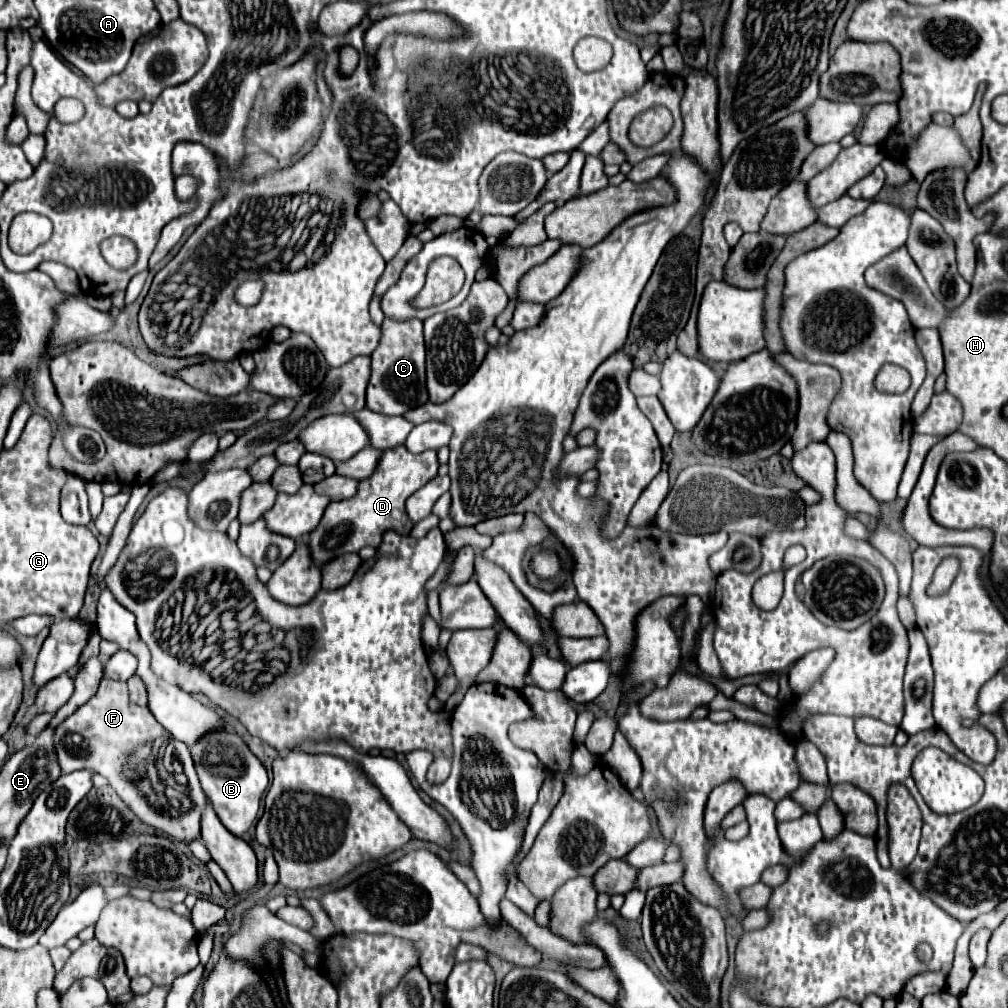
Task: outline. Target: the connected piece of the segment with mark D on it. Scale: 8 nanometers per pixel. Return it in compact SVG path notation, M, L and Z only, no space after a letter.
M395 447L395 451L383 453L383 463L379 463L379 471L371 475L371 479L363 479L355 497L345 501L333 501L319 527L313 529L305 541L311 559L315 565L323 567L343 553L359 553L359 549L371 545L379 547L383 535L387 531L395 531L399 535L409 535L413 523L405 515L405 499L421 489L427 481L437 475L437 453L427 451L423 455L411 455L405 447Z

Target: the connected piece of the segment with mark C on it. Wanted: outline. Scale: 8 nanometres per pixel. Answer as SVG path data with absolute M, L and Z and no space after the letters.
M407 319L383 321L383 343L371 355L371 379L367 387L367 409L383 415L405 415L407 411L429 401L425 385L425 343L423 321Z

